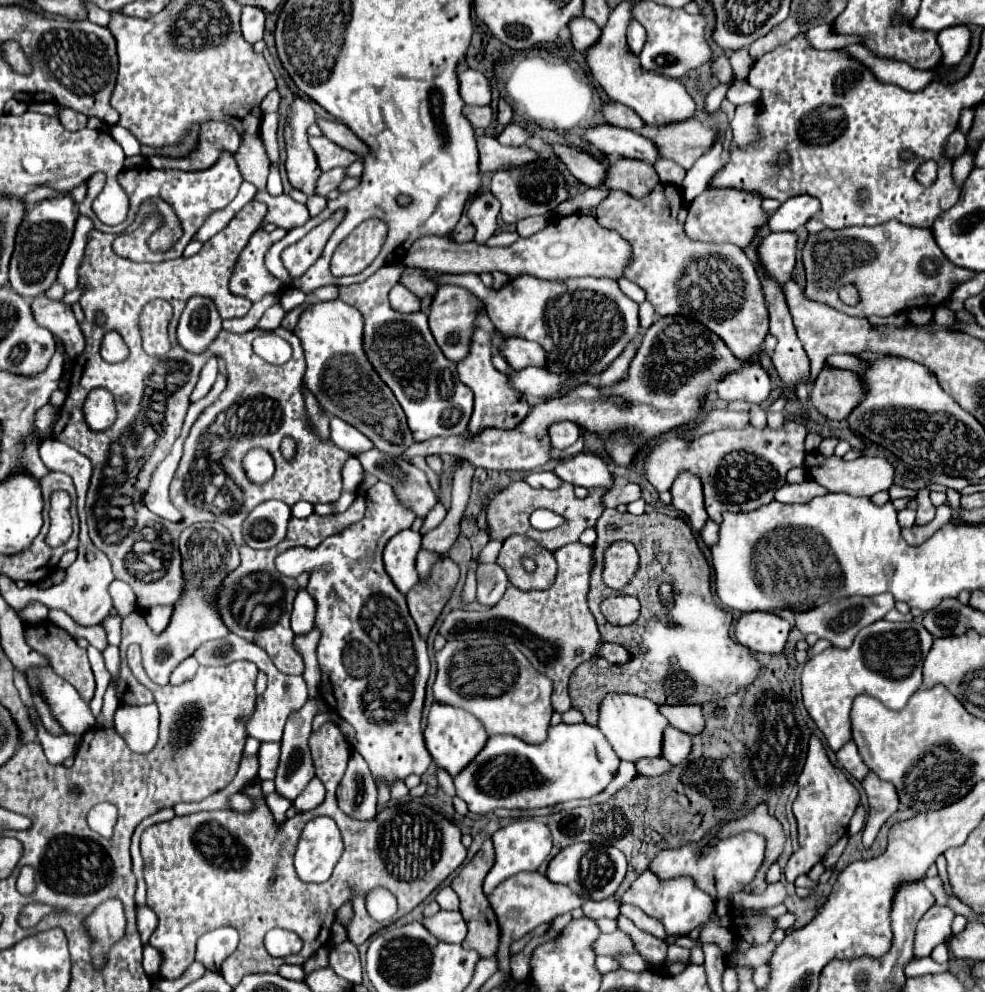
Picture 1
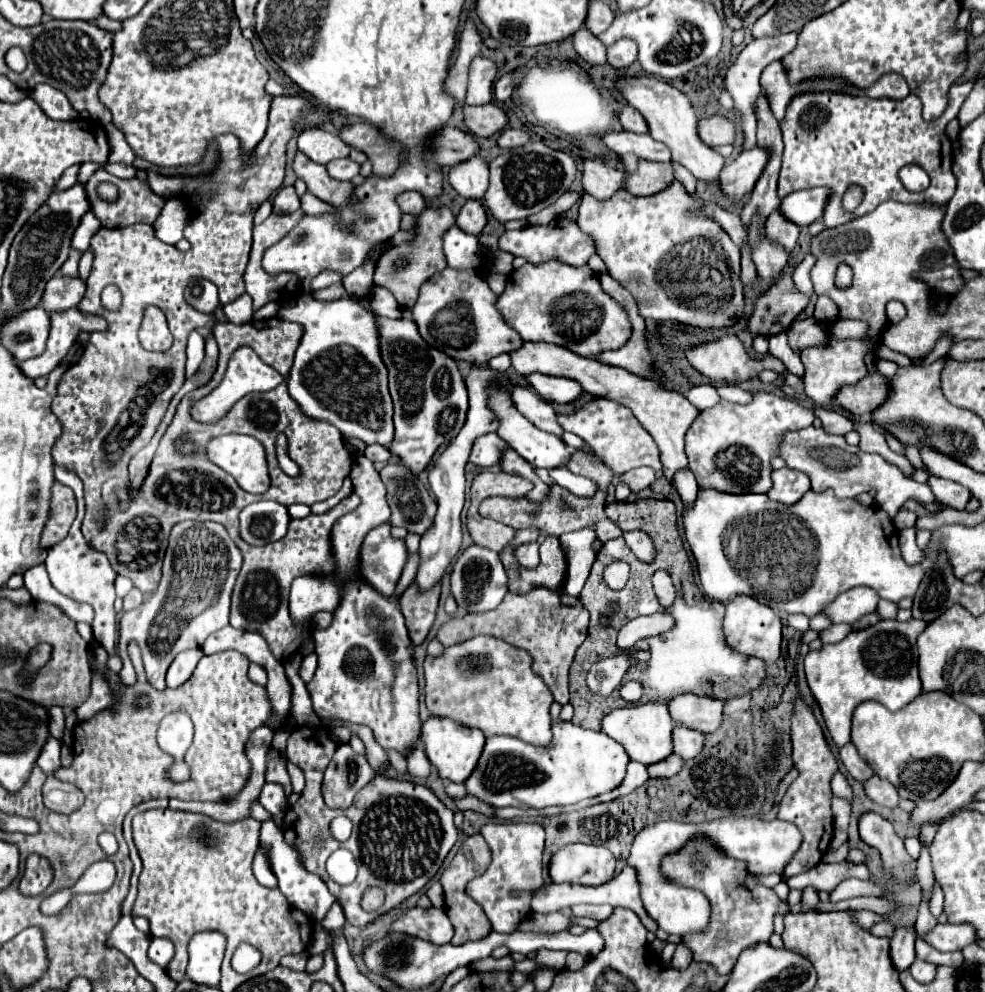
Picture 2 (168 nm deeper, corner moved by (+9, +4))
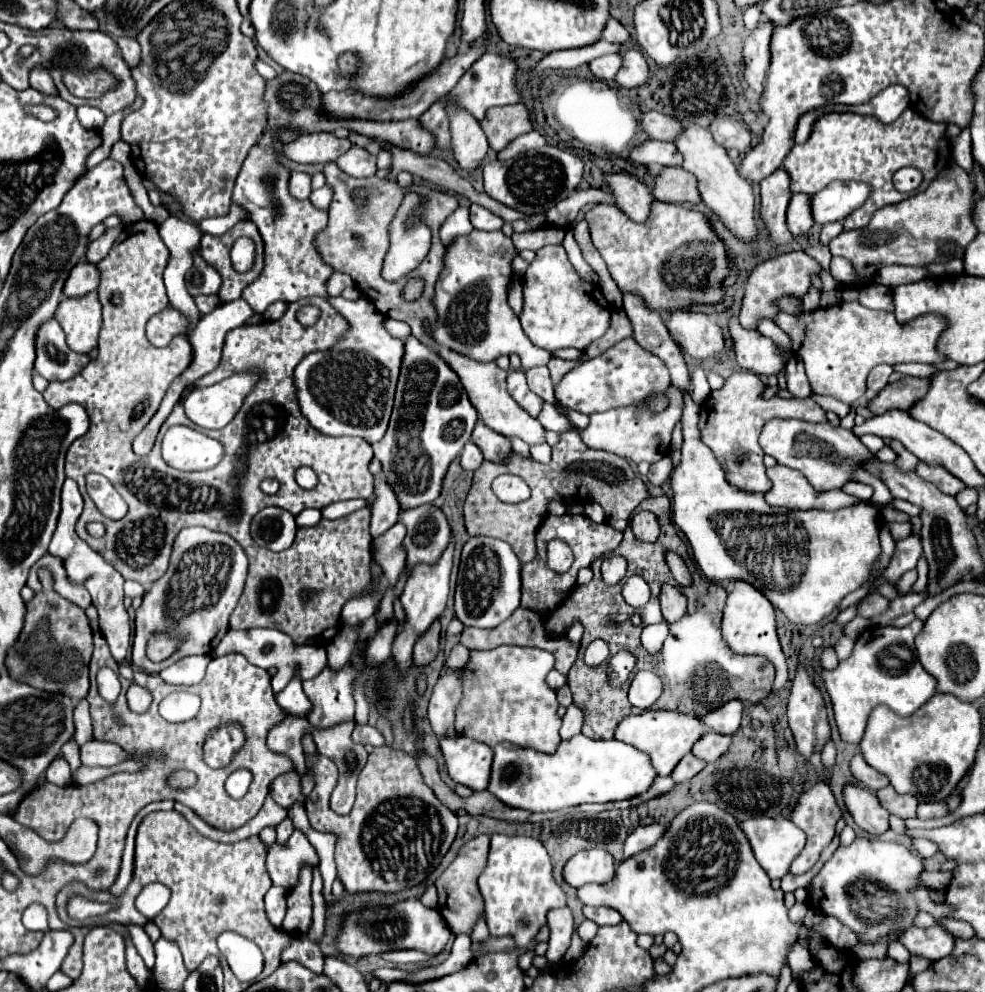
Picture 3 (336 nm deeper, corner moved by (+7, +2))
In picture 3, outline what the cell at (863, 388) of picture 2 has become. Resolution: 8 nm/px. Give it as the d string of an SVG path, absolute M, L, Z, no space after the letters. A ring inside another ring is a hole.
M902 377L894 383L888 383L872 401L868 401L868 409L874 415L886 413L888 409L910 409L916 399L920 399L928 389L928 379L918 377Z

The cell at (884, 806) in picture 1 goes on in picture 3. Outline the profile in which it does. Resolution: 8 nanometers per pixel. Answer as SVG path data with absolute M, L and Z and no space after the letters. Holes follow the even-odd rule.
M884 787L884 789L880 789L876 793L876 797L880 799L882 807L888 809L888 813L898 815L902 819L916 817L916 805L918 805L918 801L914 799L914 795L900 795L892 787Z

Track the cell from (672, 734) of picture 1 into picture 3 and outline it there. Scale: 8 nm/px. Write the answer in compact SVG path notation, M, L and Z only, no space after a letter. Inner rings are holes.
M706 733L706 735L702 735L696 743L694 743L694 747L692 747L692 753L698 757L698 759L702 759L702 761L714 761L714 759L718 759L724 751L726 751L726 747L730 745L730 737L726 737L726 735L718 735L718 733Z

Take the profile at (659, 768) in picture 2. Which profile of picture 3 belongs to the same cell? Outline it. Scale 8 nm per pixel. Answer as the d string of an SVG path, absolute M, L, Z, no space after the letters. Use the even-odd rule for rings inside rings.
M688 753L688 755L684 755L682 759L680 759L680 763L674 767L674 771L670 773L670 777L674 779L674 783L684 783L684 781L690 781L698 771L702 771L702 767L704 767L706 763L702 761L702 759L698 759L698 757L694 757L692 753Z

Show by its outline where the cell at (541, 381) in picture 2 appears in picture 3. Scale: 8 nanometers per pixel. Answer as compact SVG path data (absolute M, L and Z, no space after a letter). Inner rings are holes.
M624 339L614 347L610 347L606 353L602 353L600 357L584 361L572 371L568 371L562 377L562 381L554 385L554 395L564 407L590 415L594 411L606 411L614 407L640 403L654 393L654 397L648 401L648 409L662 411L662 407L666 407L666 399L662 397L662 391L668 385L670 385L670 375L664 363L658 357L644 351L634 339Z

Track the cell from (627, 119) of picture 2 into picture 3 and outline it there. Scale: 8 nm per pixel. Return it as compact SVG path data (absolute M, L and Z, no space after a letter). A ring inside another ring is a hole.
M658 111L642 113L640 123L642 123L642 129L648 133L648 137L658 139L658 141L672 141L680 127L670 115L664 115Z

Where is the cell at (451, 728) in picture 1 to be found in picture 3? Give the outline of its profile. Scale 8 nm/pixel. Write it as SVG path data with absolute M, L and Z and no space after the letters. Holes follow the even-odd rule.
M466 735L440 737L438 743L446 761L448 775L472 791L484 791L490 777L492 747Z

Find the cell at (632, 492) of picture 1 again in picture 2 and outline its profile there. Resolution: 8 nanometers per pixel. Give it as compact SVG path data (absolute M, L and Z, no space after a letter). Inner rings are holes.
M648 467L632 469L630 473L626 473L626 475L620 477L620 481L626 481L632 491L642 491L642 489L650 487L654 483L654 479L656 479L656 471L648 469Z

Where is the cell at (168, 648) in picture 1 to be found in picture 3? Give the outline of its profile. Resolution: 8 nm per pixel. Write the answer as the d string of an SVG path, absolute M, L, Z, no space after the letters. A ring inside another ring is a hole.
M206 527L182 529L174 541L168 571L150 587L142 605L136 609L132 665L148 673L160 673L186 655L210 655L228 631L228 619L242 595L246 573L246 553L228 533ZM154 633L166 633L180 641L178 649L160 663L152 663L146 657L146 643Z

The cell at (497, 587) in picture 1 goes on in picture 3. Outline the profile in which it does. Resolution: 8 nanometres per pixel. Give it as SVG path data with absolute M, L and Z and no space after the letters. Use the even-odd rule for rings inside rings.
M470 537L462 549L458 585L454 595L456 617L468 627L496 627L520 607L522 563L508 543L490 537Z

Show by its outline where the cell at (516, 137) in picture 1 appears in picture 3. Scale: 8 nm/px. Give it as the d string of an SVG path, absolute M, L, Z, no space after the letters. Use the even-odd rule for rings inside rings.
M530 131L530 133L524 133L520 137L516 137L514 141L510 141L500 153L498 153L498 159L510 159L522 151L530 151L530 149L538 149L538 147L544 147L546 145L546 139L536 133L536 131Z

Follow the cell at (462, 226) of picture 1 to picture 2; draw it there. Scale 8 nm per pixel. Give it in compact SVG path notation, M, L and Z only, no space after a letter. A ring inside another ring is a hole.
M468 201L460 209L460 213L456 217L456 223L458 223L458 227L462 231L472 233L472 235L480 235L482 229L484 229L484 225L488 223L488 215L486 215L484 205L480 201Z

